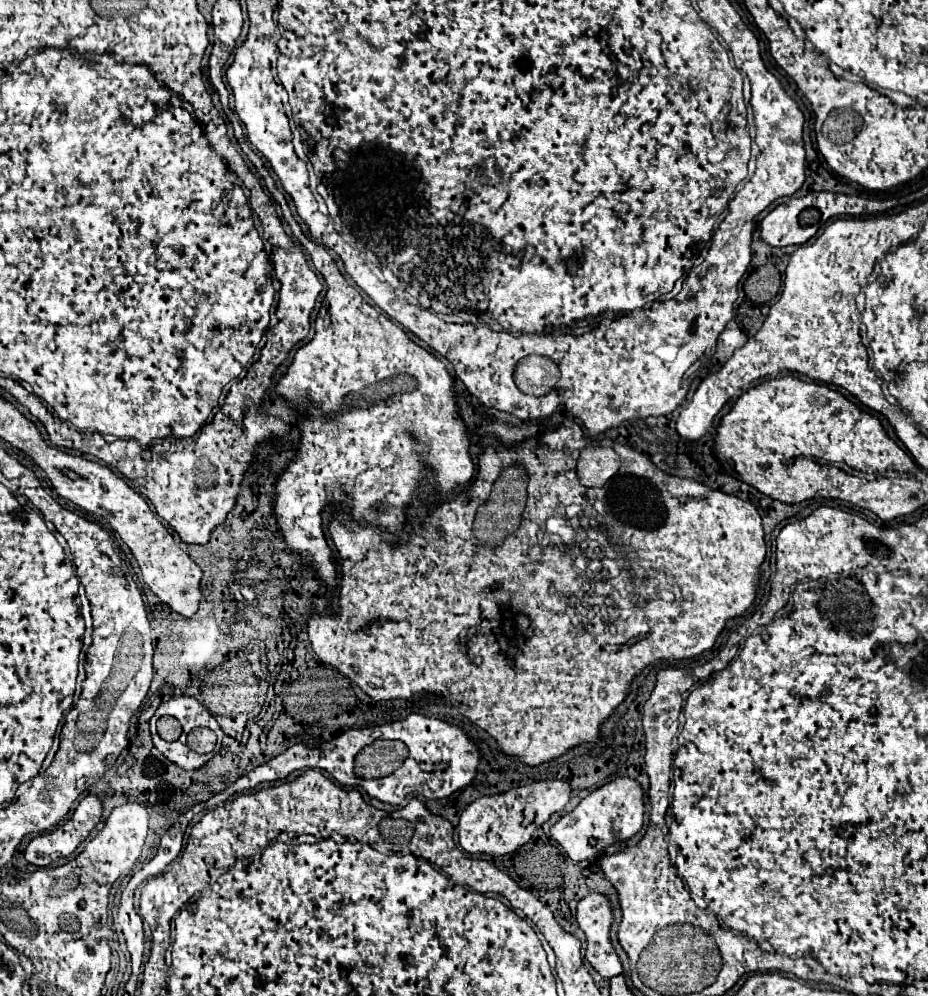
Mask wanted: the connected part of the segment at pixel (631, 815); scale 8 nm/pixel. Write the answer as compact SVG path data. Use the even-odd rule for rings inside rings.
M616 776L602 788L592 790L572 812L558 818L552 826L552 838L566 850L574 862L586 860L602 852L604 848L632 838L644 824L644 790L628 776Z

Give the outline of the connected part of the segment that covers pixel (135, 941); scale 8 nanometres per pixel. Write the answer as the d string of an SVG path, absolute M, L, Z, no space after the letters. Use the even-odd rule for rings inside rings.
M140 870L140 874L136 874L128 886L124 888L122 892L122 902L120 902L120 908L118 908L118 922L122 926L122 932L124 932L124 938L126 938L126 946L128 946L128 952L132 956L132 980L136 980L138 972L140 972L140 966L142 966L142 954L144 954L144 946L142 946L142 918L136 914L134 910L134 904L132 904L132 896L134 896L134 888L148 878L148 872L146 870Z

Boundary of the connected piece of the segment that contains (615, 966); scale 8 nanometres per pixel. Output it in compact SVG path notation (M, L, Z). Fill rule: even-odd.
M590 892L578 902L578 924L586 934L586 960L602 974L602 978L612 978L622 974L622 962L610 942L610 928L614 922L614 912L610 900L600 892Z

